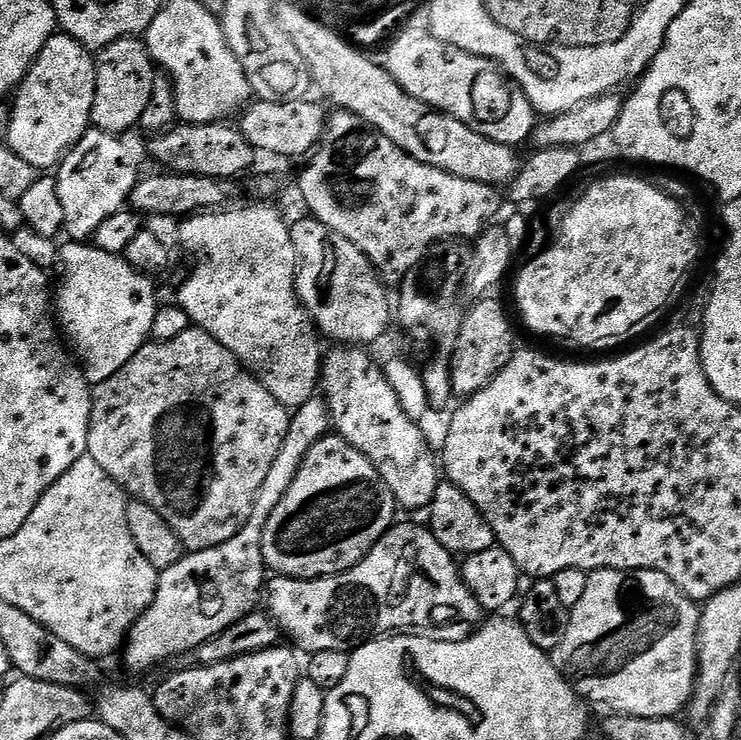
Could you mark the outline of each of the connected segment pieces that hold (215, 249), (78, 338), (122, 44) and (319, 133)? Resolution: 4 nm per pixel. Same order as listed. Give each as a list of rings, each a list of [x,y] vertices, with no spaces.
[[[256,203],[260,204],[248,204],[245,208],[228,206],[223,210],[193,214],[181,223],[184,224],[180,228],[181,246],[188,252],[200,252],[200,257],[196,260],[196,269],[180,288],[178,303],[195,327],[222,342],[282,406],[295,410],[313,399],[320,388],[322,340],[296,293],[298,261],[289,221],[284,221],[279,210],[268,205],[271,203]]]
[[[92,242],[66,244],[65,248],[63,245],[58,252],[60,285],[57,288],[55,285],[54,288],[54,316],[75,359],[84,371],[84,377],[89,384],[95,386],[106,382],[106,378],[118,374],[118,370],[122,370],[122,366],[126,366],[126,362],[130,362],[134,354],[138,354],[140,347],[149,343],[154,326],[154,314],[158,307],[156,288],[149,277],[127,264],[123,255],[106,254],[106,250],[97,248]]]
[[[134,36],[110,42],[110,46],[99,49],[95,62],[96,89],[91,127],[115,134],[124,134],[122,132],[128,132],[132,127],[135,129],[146,111],[150,93],[154,90],[154,78],[158,75],[147,43]]]
[[[257,99],[239,113],[240,133],[257,153],[269,152],[272,156],[307,157],[319,145],[326,127],[326,112],[323,112],[314,101],[308,99]]]

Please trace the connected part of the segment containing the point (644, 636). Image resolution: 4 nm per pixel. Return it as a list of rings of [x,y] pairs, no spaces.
[[[603,568],[589,575],[586,582],[586,594],[582,594],[578,606],[570,609],[566,638],[562,638],[558,649],[558,667],[564,673],[573,690],[576,691],[577,697],[583,698],[589,705],[605,704],[606,707],[613,708],[613,713],[622,716],[676,718],[687,709],[688,699],[692,696],[692,691],[696,685],[696,673],[698,671],[696,666],[696,635],[699,629],[700,608],[697,601],[692,600],[689,596],[684,596],[682,590],[678,590],[678,586],[674,586],[674,582],[670,582],[670,578],[666,578],[666,574],[654,570],[623,572],[617,568]]]

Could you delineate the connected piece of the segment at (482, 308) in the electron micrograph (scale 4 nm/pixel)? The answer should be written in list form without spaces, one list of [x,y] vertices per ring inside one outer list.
[[[480,298],[473,308],[464,313],[460,333],[456,336],[456,345],[452,347],[450,363],[452,365],[452,394],[456,398],[467,398],[481,392],[493,378],[510,362],[512,345],[512,324],[508,321],[508,312],[493,298]]]

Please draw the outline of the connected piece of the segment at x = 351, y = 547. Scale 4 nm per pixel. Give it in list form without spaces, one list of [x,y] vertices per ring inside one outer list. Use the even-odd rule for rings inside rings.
[[[338,434],[323,436],[306,454],[282,502],[274,506],[266,522],[260,543],[265,565],[273,573],[293,576],[295,580],[336,576],[353,568],[384,537],[397,519],[396,512],[398,505],[392,491],[384,485],[378,470],[374,470],[367,458]]]

